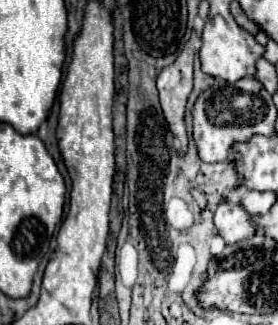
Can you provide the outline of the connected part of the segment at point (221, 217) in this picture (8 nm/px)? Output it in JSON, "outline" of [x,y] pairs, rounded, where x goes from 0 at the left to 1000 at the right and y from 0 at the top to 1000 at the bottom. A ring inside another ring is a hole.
{"outline":[[[806,618],[777,643],[770,686],[784,717],[813,735],[820,754],[892,735],[921,717],[921,692],[906,692],[906,662],[871,637],[871,625]]]}

